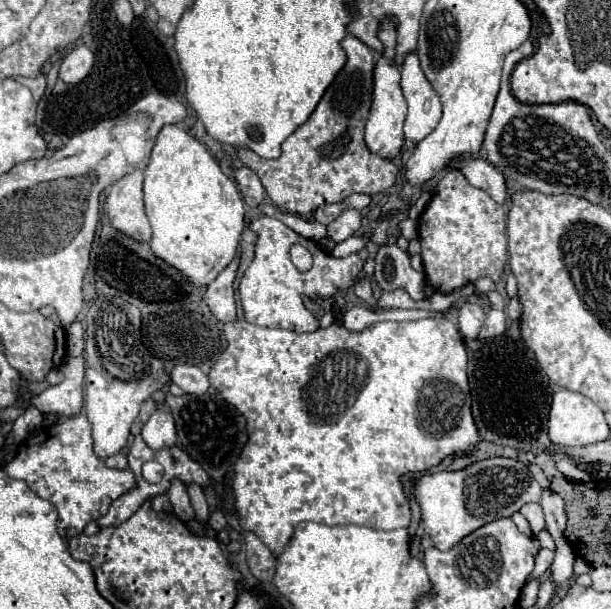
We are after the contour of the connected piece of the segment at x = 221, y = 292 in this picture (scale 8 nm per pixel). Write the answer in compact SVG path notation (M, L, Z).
M241 253L235 255L235 259L225 267L225 271L207 287L203 301L207 303L207 307L211 309L211 313L227 323L227 321L235 321L237 319L237 307L235 307L235 289L233 289L233 281L237 277L237 269L239 269L239 261L241 261Z

